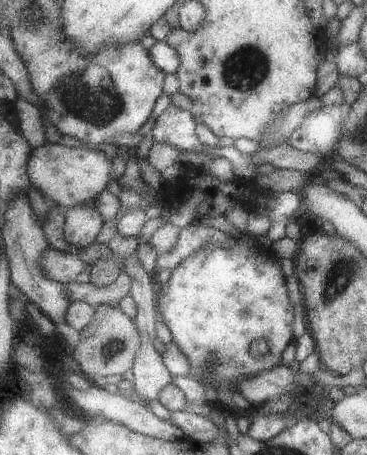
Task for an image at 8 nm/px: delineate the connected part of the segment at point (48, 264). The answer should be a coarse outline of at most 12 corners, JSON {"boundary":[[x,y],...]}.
{"boundary":[[50,247],[40,262],[63,285],[85,269],[77,255]]}

